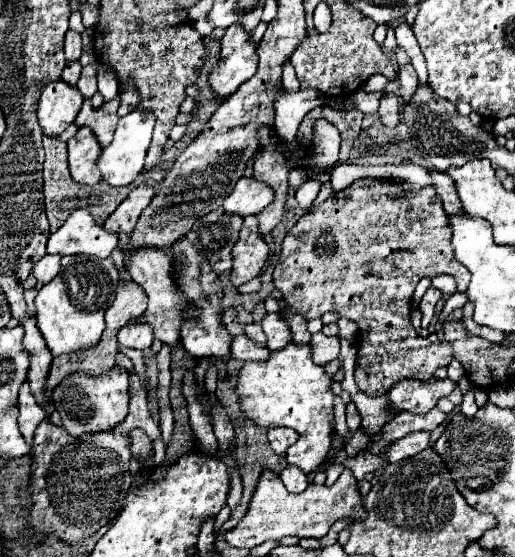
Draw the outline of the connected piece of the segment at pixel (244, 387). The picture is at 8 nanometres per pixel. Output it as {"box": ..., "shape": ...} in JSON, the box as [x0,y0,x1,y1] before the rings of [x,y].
{"box":[237,342,335,474],"shape":[[[291,342],[287,348],[273,352],[265,362],[247,362],[239,374],[237,392],[241,398],[241,408],[257,426],[287,426],[301,434],[298,441],[288,449],[285,458],[291,466],[297,466],[309,474],[323,464],[335,434],[335,394],[331,384],[333,376],[329,376],[323,366],[313,362],[311,346]]]}

